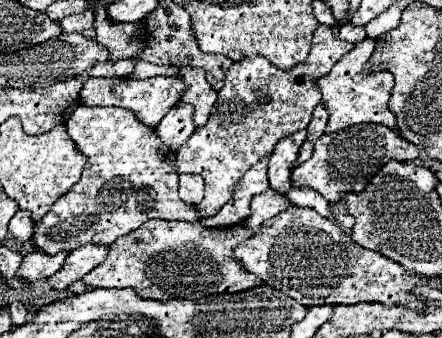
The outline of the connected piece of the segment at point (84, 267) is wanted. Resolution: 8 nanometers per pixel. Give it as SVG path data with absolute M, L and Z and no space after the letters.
M82 245L80 249L74 249L66 257L66 263L62 265L62 269L52 277L48 277L48 283L54 289L68 289L74 281L80 281L86 273L98 267L108 255L108 251L110 251L108 245Z

